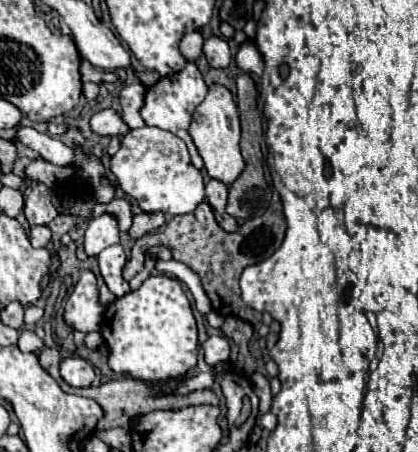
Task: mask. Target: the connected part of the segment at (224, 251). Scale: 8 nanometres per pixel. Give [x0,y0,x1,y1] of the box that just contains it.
[121,202,287,326]

